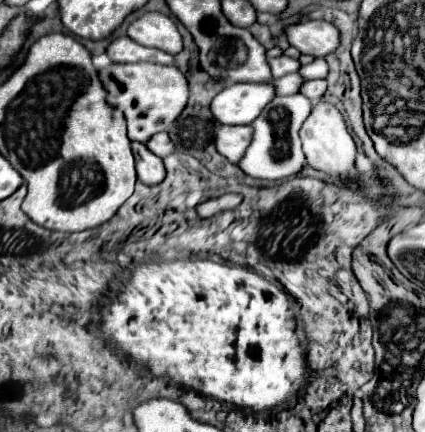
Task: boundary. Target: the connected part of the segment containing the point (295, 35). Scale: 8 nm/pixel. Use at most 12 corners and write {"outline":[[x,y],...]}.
{"outline":[[324,20],[286,30],[302,54],[324,58],[340,46],[340,30]]}

